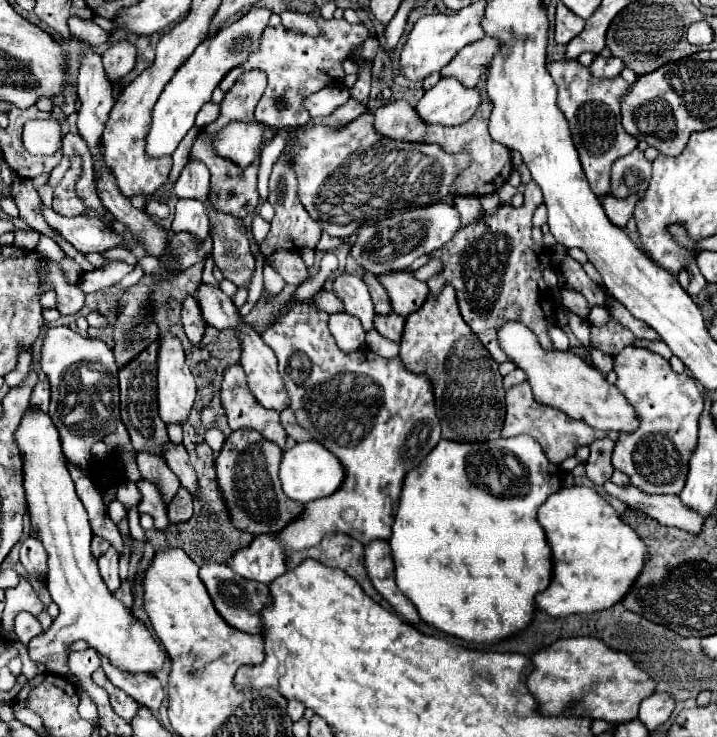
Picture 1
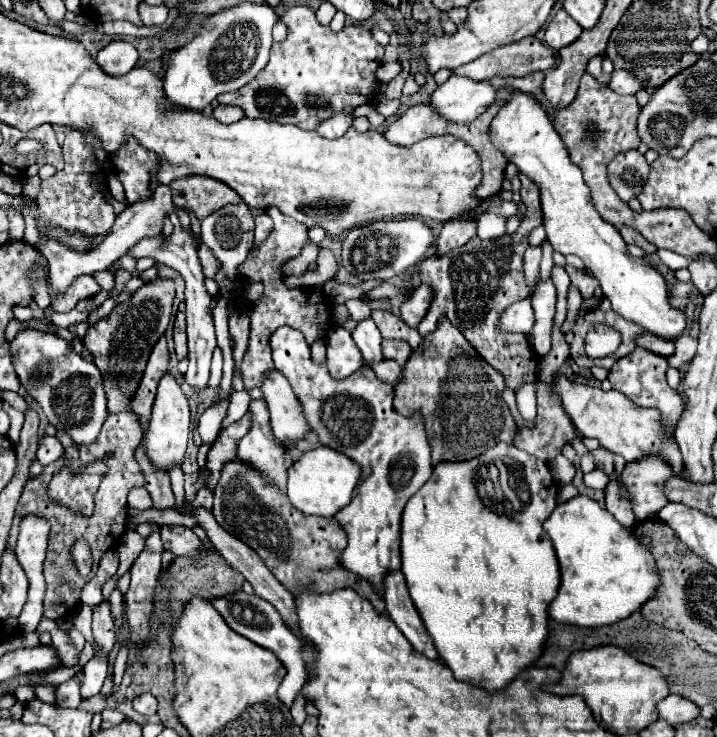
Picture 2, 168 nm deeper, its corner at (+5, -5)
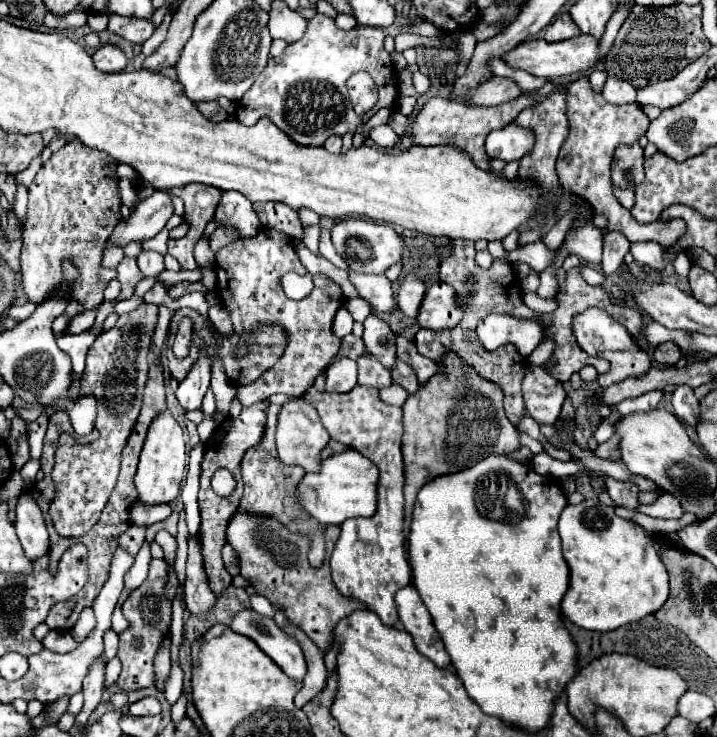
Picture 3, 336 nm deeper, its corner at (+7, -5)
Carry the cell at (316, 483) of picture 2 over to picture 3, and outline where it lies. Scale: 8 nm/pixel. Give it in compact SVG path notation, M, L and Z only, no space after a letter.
M346 450L324 458L318 472L304 474L302 482L298 482L296 486L296 498L298 504L320 524L342 524L346 518L372 516L376 512L376 484L376 464L372 464L356 450Z

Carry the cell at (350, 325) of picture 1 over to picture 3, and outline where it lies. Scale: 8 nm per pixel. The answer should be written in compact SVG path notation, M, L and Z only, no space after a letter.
M336 358L334 364L326 368L326 390L328 392L348 392L356 386L358 366L352 358Z

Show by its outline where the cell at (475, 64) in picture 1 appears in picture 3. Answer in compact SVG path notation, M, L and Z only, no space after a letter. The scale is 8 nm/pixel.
M580 34L570 40L562 42L546 42L544 38L536 40L526 40L518 44L514 50L506 52L506 58L502 58L506 66L510 68L520 68L530 72L532 76L542 76L542 78L556 78L556 76L568 76L572 72L584 72L590 70L598 62L598 40L594 36Z

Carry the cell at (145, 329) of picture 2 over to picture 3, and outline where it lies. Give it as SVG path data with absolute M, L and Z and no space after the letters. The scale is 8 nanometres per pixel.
M142 302L130 314L122 314L116 326L102 332L88 350L80 390L82 394L94 394L98 398L96 428L100 438L90 444L80 444L68 434L60 436L52 470L56 496L50 504L50 518L62 536L84 536L98 522L110 492L114 490L120 470L120 452L126 446L142 404L142 392L148 378L148 350L156 320L158 306Z

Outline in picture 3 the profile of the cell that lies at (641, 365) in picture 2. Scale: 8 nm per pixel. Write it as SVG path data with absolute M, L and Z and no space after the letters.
M586 310L578 316L574 316L574 324L572 324L574 336L580 344L580 348L590 354L590 356L598 356L598 358L606 358L610 362L610 370L602 376L598 376L598 384L602 388L608 388L612 384L618 384L626 378L638 378L638 374L646 374L648 368L652 368L652 360L648 356L648 352L644 352L628 334L628 330L616 322L614 318L610 318L604 310Z

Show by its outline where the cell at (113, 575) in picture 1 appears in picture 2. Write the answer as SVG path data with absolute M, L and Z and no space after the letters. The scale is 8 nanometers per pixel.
M102 602L98 606L92 608L94 610L94 620L92 620L92 638L94 638L94 646L98 648L100 654L110 656L114 644L116 644L116 636L114 636L114 622L110 616L110 604Z

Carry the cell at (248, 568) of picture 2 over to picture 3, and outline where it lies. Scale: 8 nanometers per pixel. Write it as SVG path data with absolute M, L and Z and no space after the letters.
M276 608L274 620L276 620L276 624L278 624L286 634L290 634L294 640L300 642L304 654L308 656L308 658L306 658L308 674L306 674L306 678L304 678L304 686L300 688L300 692L298 692L296 698L294 698L294 706L302 708L304 704L308 704L308 702L326 686L324 654L318 654L318 646L316 646L298 626L292 626L292 622L286 618L286 614L284 614L282 608Z

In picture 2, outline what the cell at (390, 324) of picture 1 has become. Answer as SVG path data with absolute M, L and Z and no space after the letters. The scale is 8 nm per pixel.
M384 340L384 358L396 360L400 366L404 366L408 362L410 354L412 354L412 348L404 346L404 342L388 342L388 340Z

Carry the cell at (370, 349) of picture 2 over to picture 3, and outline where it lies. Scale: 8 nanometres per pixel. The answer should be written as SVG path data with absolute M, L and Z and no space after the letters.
M368 350L356 362L358 362L358 382L360 384L374 386L374 388L382 388L382 386L390 386L392 384L390 370L384 368L382 362L374 354L370 354Z

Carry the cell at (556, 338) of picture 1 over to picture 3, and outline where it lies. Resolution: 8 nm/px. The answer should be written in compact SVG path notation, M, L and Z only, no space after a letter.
M490 314L478 324L478 338L488 350L498 350L510 342L522 356L528 356L542 340L542 326L538 326L538 318Z

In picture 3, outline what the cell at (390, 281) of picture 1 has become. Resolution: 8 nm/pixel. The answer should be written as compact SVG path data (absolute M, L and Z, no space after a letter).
M446 282L432 284L424 294L422 306L418 308L416 322L422 328L432 328L432 330L444 330L456 326L462 318L462 310L458 310L454 302L456 294L450 284Z

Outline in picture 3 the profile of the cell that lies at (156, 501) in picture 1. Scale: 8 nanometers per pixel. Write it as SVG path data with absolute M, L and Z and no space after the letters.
M152 558L150 560L150 574L144 580L140 588L136 588L128 600L122 604L122 614L130 622L128 630L120 632L120 648L118 648L118 658L122 662L122 672L118 678L118 686L124 692L146 688L154 684L154 672L152 672L152 660L154 654L170 626L172 620L172 602L164 596L164 582L166 582L166 562Z

